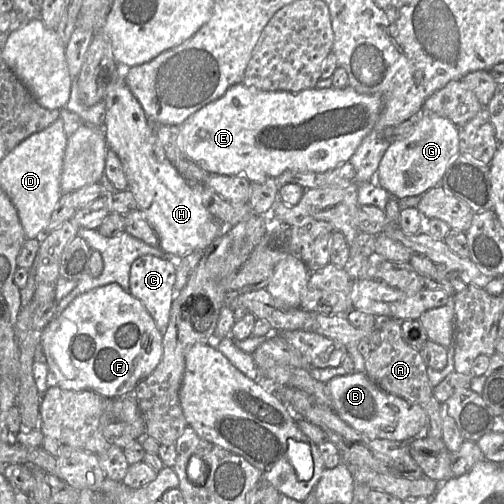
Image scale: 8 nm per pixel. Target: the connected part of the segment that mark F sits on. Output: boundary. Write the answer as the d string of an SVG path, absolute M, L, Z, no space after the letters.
M111 283L77 296L61 313L58 319L52 319L42 330L39 345L46 356L50 371L57 377L59 387L76 392L90 390L104 397L116 398L133 394L136 386L157 367L162 358L163 334L159 331L153 318L140 300L135 298L130 292L124 291L120 285Z

